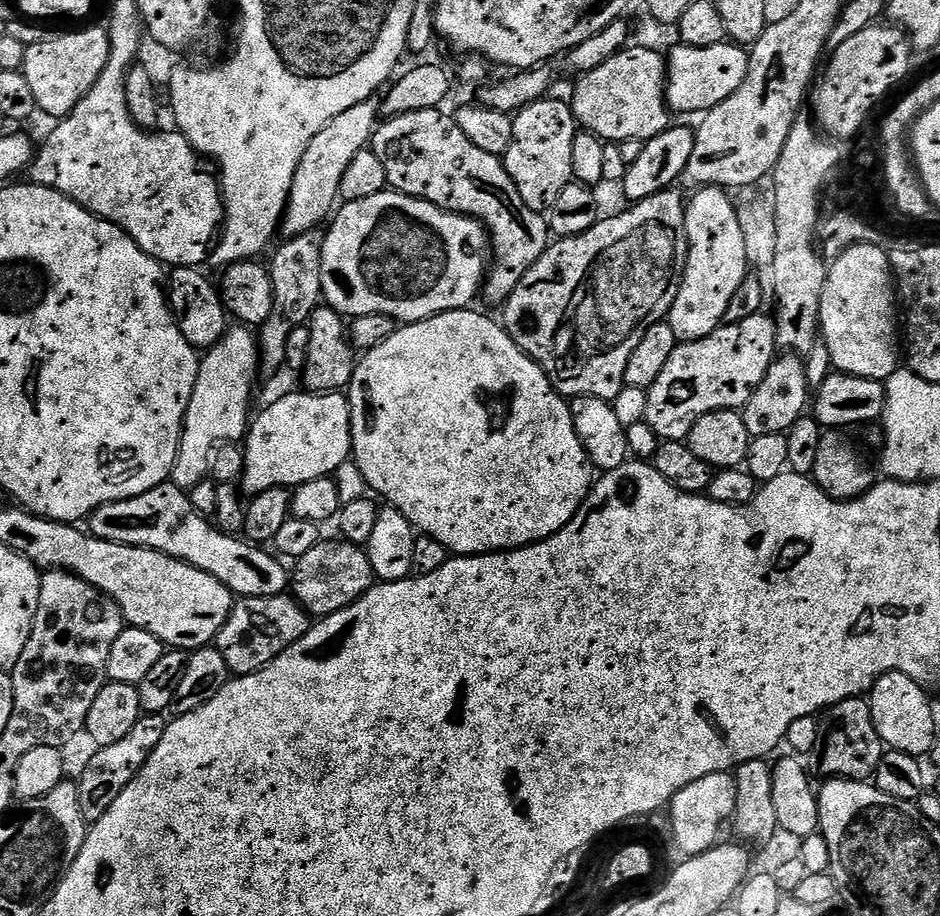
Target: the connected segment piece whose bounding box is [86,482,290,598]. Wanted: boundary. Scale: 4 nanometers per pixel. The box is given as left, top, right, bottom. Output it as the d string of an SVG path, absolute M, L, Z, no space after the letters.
M174 482L162 483L154 490L146 490L146 494L110 502L94 510L86 528L100 540L149 548L192 564L198 570L218 578L218 582L230 589L236 598L283 596L290 588L289 569L284 569L271 551L222 532L211 519L196 512L189 500L189 493Z

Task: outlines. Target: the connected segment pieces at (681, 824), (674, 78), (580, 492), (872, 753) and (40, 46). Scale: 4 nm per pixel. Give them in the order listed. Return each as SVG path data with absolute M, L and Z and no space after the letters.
M732 772L706 774L706 778L698 778L698 782L690 782L690 786L678 790L670 805L670 835L685 857L697 856L716 847L721 839L720 827L735 817L737 802L738 786Z
M725 42L718 46L690 46L689 44L680 44L672 53L667 53L666 63L668 66L668 84L664 87L664 97L668 100L669 109L676 112L697 112L703 114L709 112L714 106L726 102L730 94L742 86L742 82L748 73L749 53L743 47L737 46L731 42Z
M460 308L456 312L443 312L437 316L432 316L429 320L419 320L417 324L405 324L397 327L394 334L390 334L390 338L386 338L386 342L382 342L382 346L374 346L374 350L363 353L356 361L356 369L352 375L352 381L349 382L346 389L348 397L348 405L350 406L350 418L352 419L352 456L359 466L362 475L365 478L367 487L375 495L386 500L391 507L400 511L406 519L414 527L417 533L434 538L438 542L442 542L442 546L446 546L449 553L457 556L484 556L488 552L511 552L513 548L524 548L528 544L536 544L539 540L550 538L554 534L558 534L558 530L562 530L562 526L566 526L574 518L574 514L584 505L584 499L587 498L589 492L592 491L594 483L594 469L589 461L586 450L582 446L582 442L578 438L578 434L574 430L574 418L569 401L557 392L556 387L548 380L548 376L541 370L540 365L536 361L529 358L521 348L517 346L510 338L510 334L505 330L503 323L491 320L488 316L483 316L480 312L472 312L468 308Z
M857 698L838 702L834 707L827 709L820 726L818 745L820 772L824 778L871 781L875 777L885 751L886 746L878 730L874 730L874 718L870 714L867 699Z
M104 26L84 28L81 32L68 32L65 36L58 37L57 40L40 40L37 44L29 43L22 71L26 82L30 82L37 109L48 116L56 116L55 118L70 115L78 106L78 102L82 102L82 98L86 98L86 94L94 86L94 82L98 82L102 70L106 70L109 58L108 29Z

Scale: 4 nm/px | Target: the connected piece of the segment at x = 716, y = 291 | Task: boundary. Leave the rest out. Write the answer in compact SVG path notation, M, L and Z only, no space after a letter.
M704 186L693 192L696 193L690 196L684 210L688 239L684 281L666 317L666 323L680 342L701 340L721 327L734 294L750 275L746 256L749 239L743 236L733 197L715 186Z

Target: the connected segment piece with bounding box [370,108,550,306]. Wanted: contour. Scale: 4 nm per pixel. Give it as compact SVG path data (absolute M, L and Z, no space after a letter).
M440 108L414 110L410 114L385 119L373 134L370 147L374 154L378 154L382 167L386 169L388 188L391 191L416 196L447 212L470 216L488 229L490 267L482 285L482 300L503 306L510 294L514 294L514 286L522 282L530 266L534 266L534 262L542 258L550 243L547 219L541 213L530 210L526 202L522 202L522 194L518 194L518 186L514 186L510 174L504 168L503 159L494 154L486 154L486 150L478 150L478 146L474 146L474 142L470 142L470 138L462 134L455 119L449 113L447 116Z

